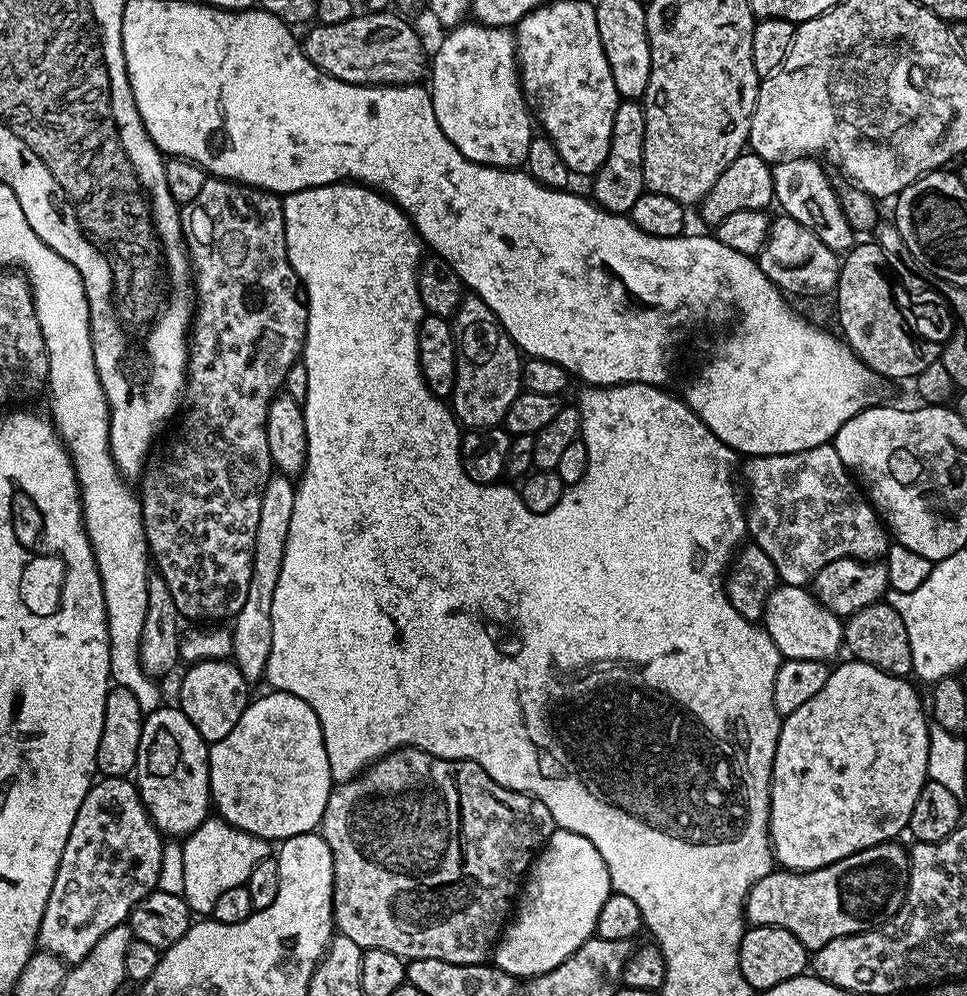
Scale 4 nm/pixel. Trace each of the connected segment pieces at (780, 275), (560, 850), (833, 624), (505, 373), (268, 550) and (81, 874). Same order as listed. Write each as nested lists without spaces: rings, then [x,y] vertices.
[[[780,214],[769,223],[768,237],[758,257],[758,267],[770,282],[785,293],[796,296],[824,296],[835,289],[840,277],[841,257],[826,242],[806,230],[802,222]]]
[[[557,828],[526,873],[514,915],[494,945],[495,967],[517,978],[531,978],[562,966],[582,942],[596,936],[598,914],[612,893],[606,862],[594,850],[594,842]]]
[[[781,583],[766,598],[762,627],[768,637],[778,646],[784,660],[818,660],[832,662],[844,648],[844,625],[822,602],[812,597],[807,587]]]
[[[474,294],[465,295],[455,316],[451,317],[450,323],[452,326],[452,333],[454,334],[454,342],[456,343],[456,381],[454,382],[454,390],[450,397],[450,407],[453,416],[468,430],[491,430],[497,426],[503,425],[504,419],[506,418],[506,410],[510,410],[510,402],[514,402],[514,398],[522,390],[522,353],[520,349],[517,348],[513,340],[508,337],[506,330],[498,322],[494,310],[486,306],[486,304]]]
[[[273,474],[266,482],[262,494],[262,510],[258,510],[258,534],[254,538],[254,562],[250,574],[250,590],[246,603],[231,621],[233,636],[231,659],[249,682],[265,679],[264,671],[270,658],[270,606],[274,606],[274,589],[278,574],[282,574],[282,558],[286,554],[286,534],[290,530],[290,514],[294,514],[296,484],[293,477]]]
[[[122,776],[97,779],[93,783],[91,790],[86,794],[82,806],[78,806],[78,814],[74,818],[74,826],[70,826],[70,838],[66,838],[66,850],[62,850],[62,862],[58,862],[58,874],[54,878],[54,890],[50,890],[50,902],[46,902],[46,914],[42,914],[42,926],[40,927],[40,939],[38,941],[39,947],[47,955],[59,958],[68,966],[73,966],[82,958],[86,958],[86,954],[90,954],[90,950],[94,950],[94,946],[98,946],[100,938],[110,930],[114,930],[114,926],[125,923],[131,917],[133,908],[135,908],[138,902],[142,902],[142,898],[146,898],[152,892],[157,891],[159,884],[156,883],[159,882],[160,871],[164,868],[163,842],[165,843],[160,829],[148,817],[148,811],[142,802],[140,792],[136,789],[135,783],[131,779]]]

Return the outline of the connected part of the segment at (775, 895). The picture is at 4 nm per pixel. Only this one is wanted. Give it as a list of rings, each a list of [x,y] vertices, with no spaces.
[[[900,842],[858,850],[830,866],[809,872],[773,870],[744,899],[744,914],[752,926],[785,928],[810,950],[834,942],[834,938],[869,932],[892,920],[908,893],[910,852]]]

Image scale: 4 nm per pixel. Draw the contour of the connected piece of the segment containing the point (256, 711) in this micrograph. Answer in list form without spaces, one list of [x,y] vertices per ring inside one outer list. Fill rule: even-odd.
[[[268,690],[265,693],[265,696],[260,696],[257,700],[255,697],[248,703],[242,718],[238,718],[238,722],[234,725],[234,730],[230,730],[230,734],[226,734],[226,738],[211,741],[208,750],[208,790],[210,804],[214,809],[215,815],[219,819],[225,820],[229,827],[248,832],[254,837],[269,842],[283,842],[294,838],[298,834],[315,832],[319,829],[320,820],[326,810],[326,802],[330,798],[334,787],[334,781],[330,770],[330,758],[326,758],[326,746],[324,745],[322,726],[318,722],[318,714],[314,714],[314,710],[310,710],[310,706],[306,702],[302,702],[302,698],[294,698],[294,694],[289,692]]]

